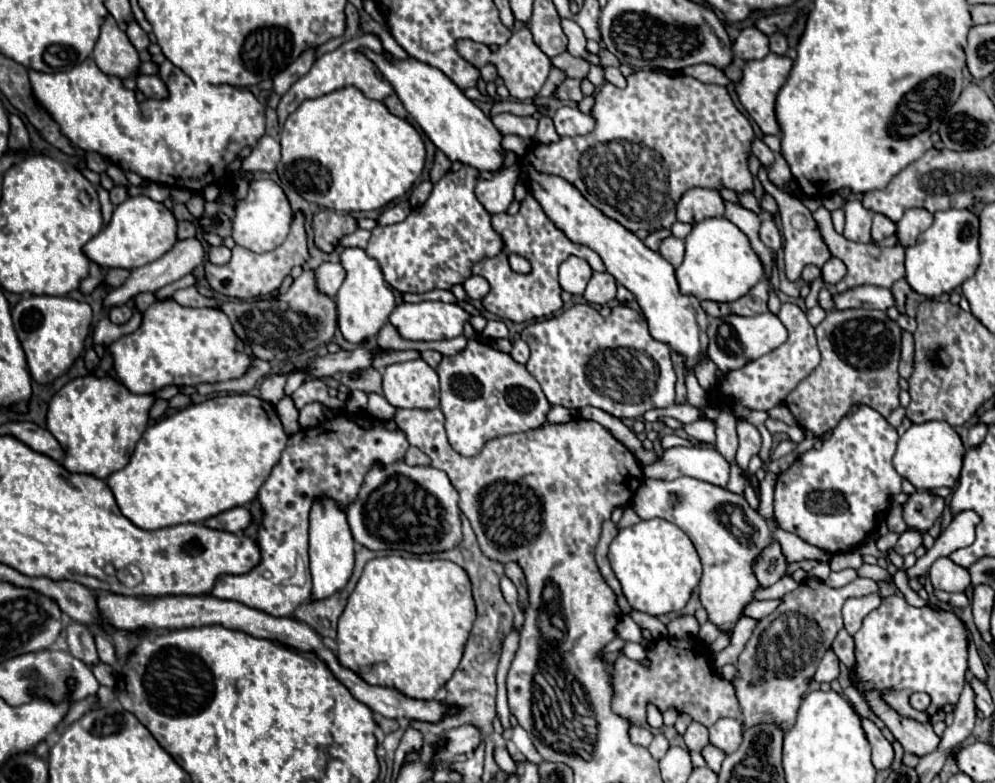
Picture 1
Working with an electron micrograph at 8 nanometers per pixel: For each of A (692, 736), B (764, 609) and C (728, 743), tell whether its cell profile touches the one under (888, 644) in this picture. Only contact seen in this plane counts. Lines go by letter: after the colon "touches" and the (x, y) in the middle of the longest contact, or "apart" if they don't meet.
A: apart
B: apart
C: apart

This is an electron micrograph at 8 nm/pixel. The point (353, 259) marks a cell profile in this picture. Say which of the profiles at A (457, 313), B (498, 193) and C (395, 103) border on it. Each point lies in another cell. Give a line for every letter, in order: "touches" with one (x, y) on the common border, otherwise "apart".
A: touches (390, 313)
B: apart
C: apart

